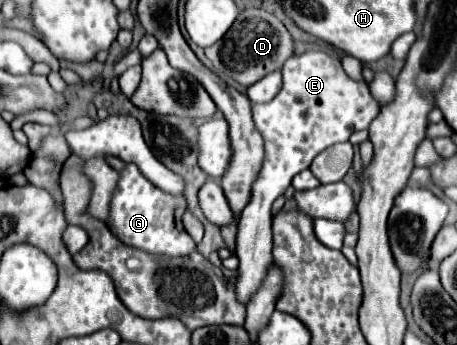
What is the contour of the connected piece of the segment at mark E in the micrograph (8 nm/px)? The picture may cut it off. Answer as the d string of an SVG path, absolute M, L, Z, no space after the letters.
M307 50L301 56L293 56L285 62L283 88L267 104L253 104L253 120L257 130L265 140L265 162L253 184L251 202L241 214L237 232L237 252L239 276L237 276L237 296L243 304L249 304L253 292L261 286L269 264L273 264L271 248L271 204L277 196L285 194L293 176L309 168L311 160L325 148L347 142L355 130L369 128L371 120L379 114L381 106L369 92L367 82L351 80L341 62L321 50Z

